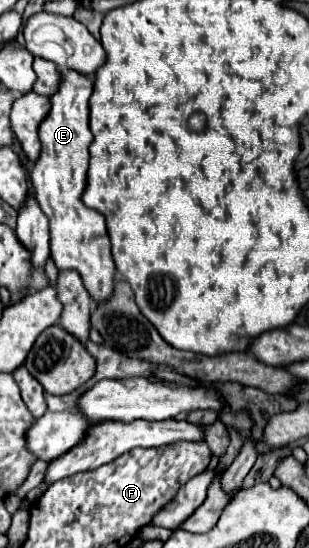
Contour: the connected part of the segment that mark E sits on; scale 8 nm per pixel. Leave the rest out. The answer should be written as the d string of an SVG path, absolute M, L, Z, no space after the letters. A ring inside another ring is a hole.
M74 70L62 72L62 84L58 86L58 92L50 96L50 112L46 114L38 130L42 152L30 172L30 178L34 186L34 196L50 222L50 256L60 270L78 270L92 300L102 302L114 290L110 238L106 232L104 216L98 210L86 208L80 200L86 184L88 146L92 144L92 132L88 128L90 94L90 76Z

